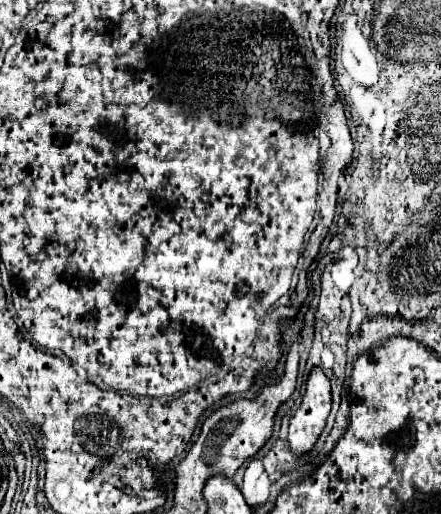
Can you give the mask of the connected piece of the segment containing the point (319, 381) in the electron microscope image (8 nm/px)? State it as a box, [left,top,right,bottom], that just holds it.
[288,369,330,455]

